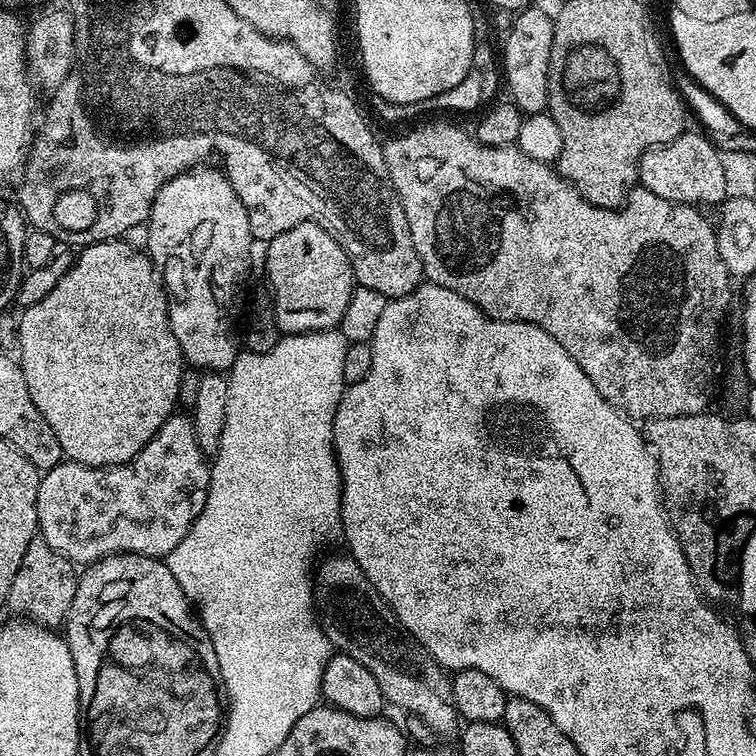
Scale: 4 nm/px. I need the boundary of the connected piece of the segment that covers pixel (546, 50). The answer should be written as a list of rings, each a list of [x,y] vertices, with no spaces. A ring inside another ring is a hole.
[[[529,6],[515,13],[508,37],[504,40],[504,60],[502,56],[502,80],[511,103],[521,113],[533,116],[548,107],[548,71],[550,70],[550,48],[554,42],[554,19],[540,8]]]

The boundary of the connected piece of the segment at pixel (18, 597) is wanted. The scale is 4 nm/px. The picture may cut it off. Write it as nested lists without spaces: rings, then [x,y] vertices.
[[[42,539],[32,540],[22,558],[22,566],[18,566],[18,574],[14,574],[7,611],[33,624],[40,624],[43,628],[59,629],[70,614],[70,602],[74,602],[77,579],[77,569],[66,558],[62,558],[62,554],[55,552]]]

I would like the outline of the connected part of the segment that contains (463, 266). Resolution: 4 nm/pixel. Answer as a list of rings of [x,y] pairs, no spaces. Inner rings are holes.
[[[424,124],[421,128],[416,128],[413,132],[408,132],[405,136],[400,136],[397,140],[390,141],[389,144],[385,143],[383,149],[386,170],[394,182],[394,190],[402,202],[402,210],[406,214],[408,225],[410,226],[410,238],[414,238],[414,250],[422,262],[425,277],[431,283],[438,286],[446,286],[446,290],[454,290],[455,293],[463,293],[465,296],[471,297],[478,304],[483,304],[484,308],[488,309],[488,312],[496,313],[496,316],[503,318],[511,317],[518,322],[530,322],[531,324],[537,324],[542,330],[546,330],[546,334],[550,334],[550,338],[562,342],[566,354],[570,354],[570,358],[574,358],[574,362],[578,362],[578,366],[582,366],[582,370],[586,370],[586,378],[590,378],[590,382],[594,382],[598,394],[602,394],[602,398],[606,402],[613,404],[617,410],[623,412],[629,418],[635,418],[637,421],[641,420],[640,422],[647,422],[649,420],[657,420],[658,418],[686,417],[698,414],[697,409],[708,400],[709,393],[712,392],[714,374],[717,369],[717,349],[712,345],[712,334],[716,329],[725,325],[723,323],[724,315],[728,312],[728,303],[732,300],[732,284],[734,285],[733,277],[729,276],[726,270],[726,262],[722,262],[722,254],[718,254],[716,229],[711,223],[708,225],[704,221],[704,216],[700,213],[703,211],[699,207],[690,204],[671,204],[666,198],[658,198],[658,194],[654,194],[642,186],[637,186],[628,193],[628,199],[624,201],[621,207],[617,209],[596,208],[588,200],[583,200],[580,197],[579,190],[573,184],[569,184],[560,175],[559,171],[554,170],[553,165],[534,162],[534,158],[526,158],[526,154],[522,154],[519,148],[515,146],[510,148],[495,148],[494,146],[479,144],[471,131],[463,132],[462,129],[455,128],[452,124]]]

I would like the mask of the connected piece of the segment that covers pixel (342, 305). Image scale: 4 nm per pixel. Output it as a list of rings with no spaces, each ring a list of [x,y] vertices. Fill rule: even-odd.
[[[303,220],[300,224],[294,224],[290,230],[278,234],[273,240],[267,241],[266,248],[268,248],[268,261],[265,262],[264,268],[268,271],[268,284],[272,287],[272,294],[270,290],[270,296],[274,301],[276,325],[279,331],[284,334],[291,334],[293,332],[324,332],[328,328],[336,328],[339,325],[342,314],[346,314],[346,306],[350,306],[350,298],[352,297],[354,287],[352,264],[348,261],[348,256],[344,253],[342,245],[321,224],[316,224],[313,220]]]

